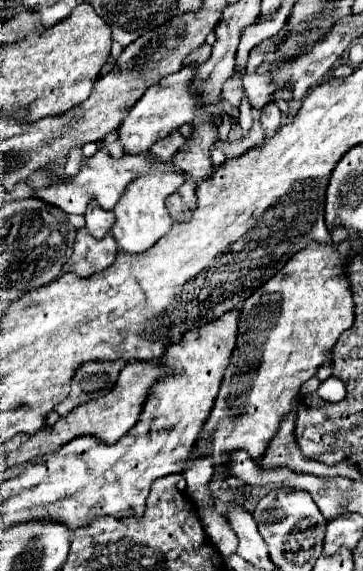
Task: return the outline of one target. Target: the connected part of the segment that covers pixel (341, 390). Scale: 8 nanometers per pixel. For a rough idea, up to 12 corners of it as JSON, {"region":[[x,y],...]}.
{"region":[[328,377],[317,389],[326,402],[336,403],[346,397],[340,379]]}

